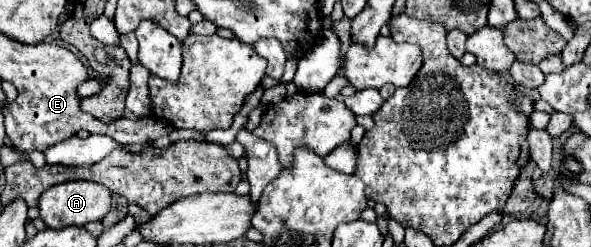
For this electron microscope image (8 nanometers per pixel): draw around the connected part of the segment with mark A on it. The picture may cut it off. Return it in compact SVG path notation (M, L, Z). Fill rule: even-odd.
M64 182L64 184L58 184L58 186L52 186L48 190L42 192L40 196L40 218L44 220L44 224L48 228L62 228L62 226L70 226L70 224L76 224L76 226L84 226L88 222L94 222L94 220L102 220L108 210L110 210L110 192L108 188L96 184L96 182Z

